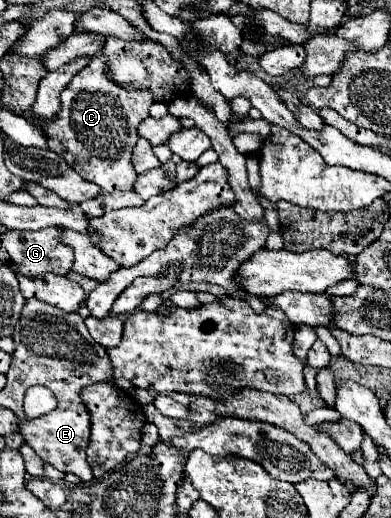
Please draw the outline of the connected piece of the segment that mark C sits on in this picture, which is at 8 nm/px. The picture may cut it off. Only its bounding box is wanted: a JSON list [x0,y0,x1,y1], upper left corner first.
[47,50,155,190]

